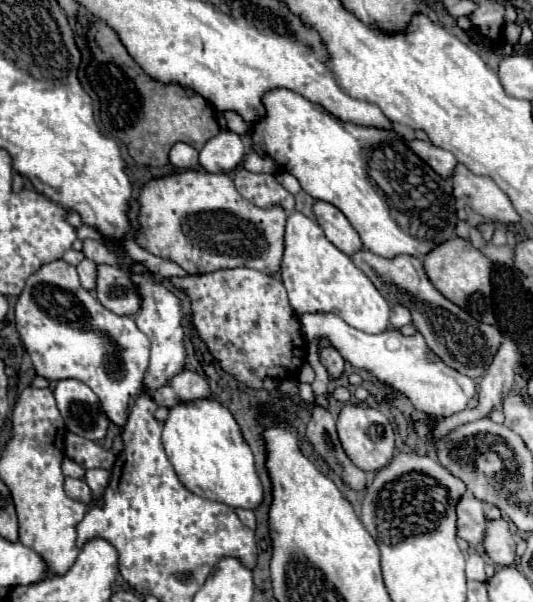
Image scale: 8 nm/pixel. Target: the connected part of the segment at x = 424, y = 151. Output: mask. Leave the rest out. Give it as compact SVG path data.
M409 141L409 147L439 175L443 175L443 179L451 179L453 171L457 167L457 159L453 157L453 153L435 147L431 141Z

